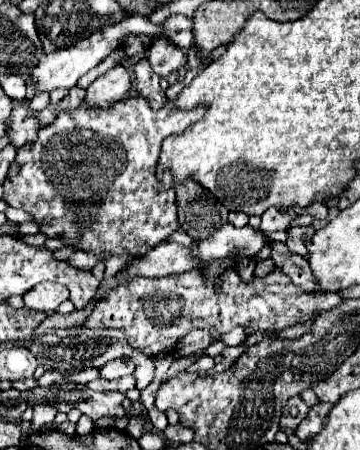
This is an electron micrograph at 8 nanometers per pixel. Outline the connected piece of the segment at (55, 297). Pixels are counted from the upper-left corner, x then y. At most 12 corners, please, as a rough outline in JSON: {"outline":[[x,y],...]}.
{"outline":[[38,283],[24,295],[28,309],[54,313],[68,291]]}

